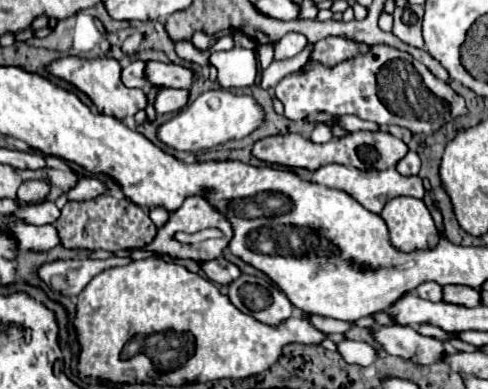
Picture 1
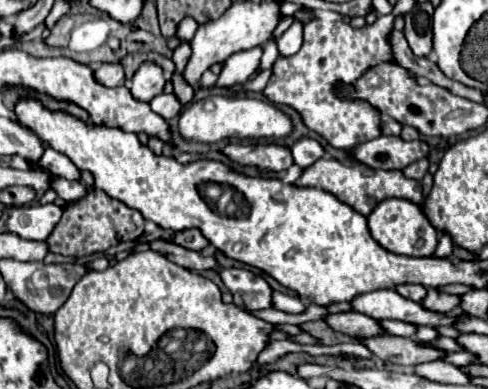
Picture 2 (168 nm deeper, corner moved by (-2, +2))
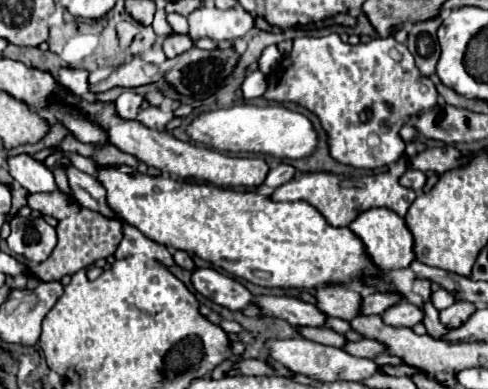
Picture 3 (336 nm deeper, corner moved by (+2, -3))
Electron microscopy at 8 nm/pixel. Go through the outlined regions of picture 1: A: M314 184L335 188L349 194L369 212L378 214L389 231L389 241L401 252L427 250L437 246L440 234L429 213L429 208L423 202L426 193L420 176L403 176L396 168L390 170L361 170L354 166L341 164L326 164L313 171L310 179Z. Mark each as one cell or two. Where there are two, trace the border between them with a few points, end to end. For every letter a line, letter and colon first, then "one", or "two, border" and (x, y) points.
A: two, border (421, 199), (409, 195), (398, 195), (391, 198), (380, 209), (379, 214)

